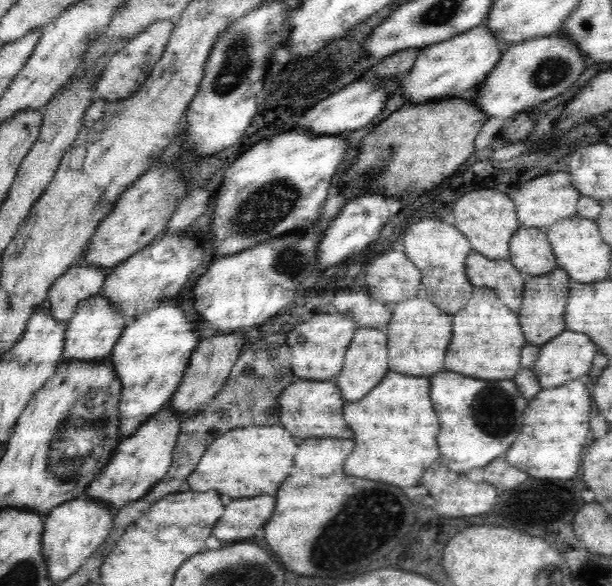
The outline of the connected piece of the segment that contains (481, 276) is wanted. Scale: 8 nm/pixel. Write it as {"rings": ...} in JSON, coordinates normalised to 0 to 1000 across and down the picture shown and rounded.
{"rings":[[[773,427],[761,440],[761,469],[776,490],[804,493],[833,529],[850,529],[861,473],[832,442],[802,442]]]}

